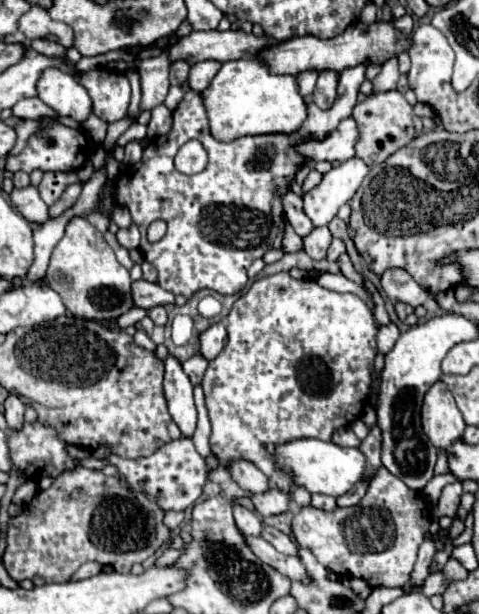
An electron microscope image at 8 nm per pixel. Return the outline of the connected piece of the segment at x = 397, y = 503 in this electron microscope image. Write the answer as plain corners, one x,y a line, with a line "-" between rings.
386,467
378,469
364,499
354,507
322,511
302,507
292,519
292,533
300,547
306,547
332,573
364,579
370,587
402,587
430,525
430,507
422,493
414,493

